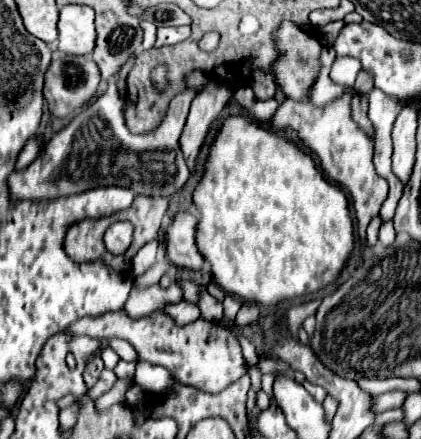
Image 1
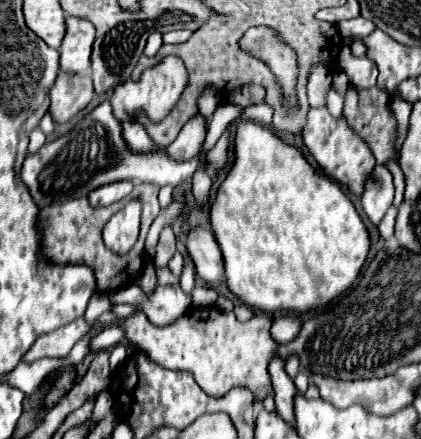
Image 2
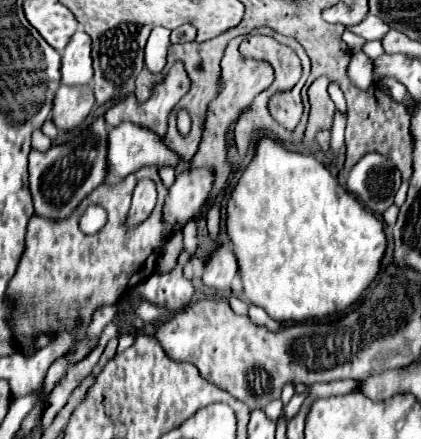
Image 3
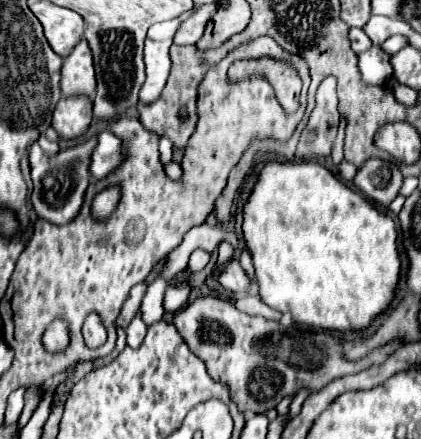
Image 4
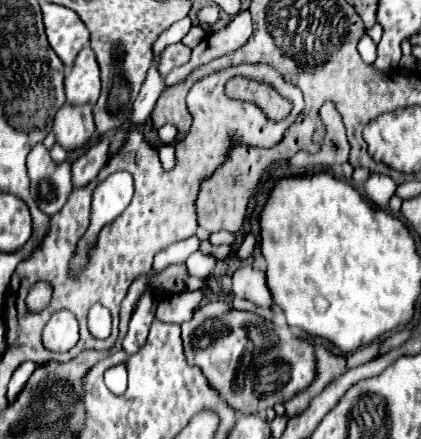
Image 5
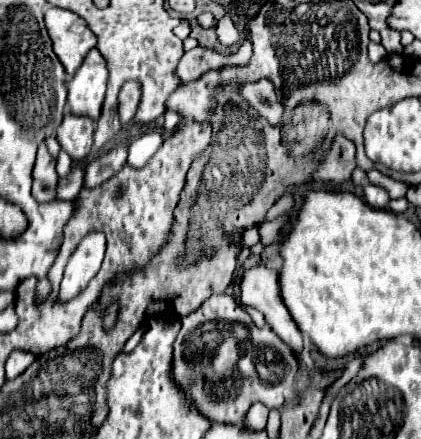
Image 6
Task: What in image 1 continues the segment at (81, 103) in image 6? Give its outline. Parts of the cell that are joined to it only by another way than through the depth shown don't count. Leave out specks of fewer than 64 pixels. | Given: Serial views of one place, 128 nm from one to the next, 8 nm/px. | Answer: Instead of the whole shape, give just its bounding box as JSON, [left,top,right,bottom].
[58,4,96,56]

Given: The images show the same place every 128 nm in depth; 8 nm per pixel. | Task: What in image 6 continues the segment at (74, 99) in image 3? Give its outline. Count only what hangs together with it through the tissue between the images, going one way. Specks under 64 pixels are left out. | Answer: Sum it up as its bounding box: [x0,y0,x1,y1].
[56,114,94,162]

